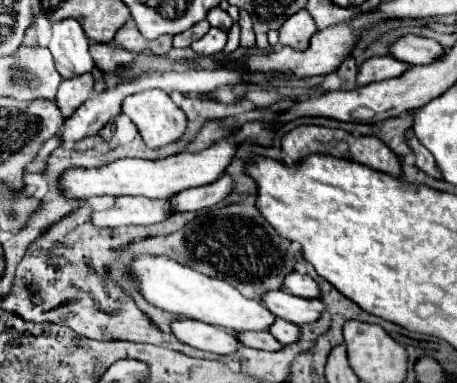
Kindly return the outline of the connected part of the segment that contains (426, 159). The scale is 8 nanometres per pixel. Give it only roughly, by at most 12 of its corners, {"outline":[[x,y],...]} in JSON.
{"outline":[[415,133],[407,143],[417,157],[417,165],[429,177],[441,179],[433,155],[419,143]]}

